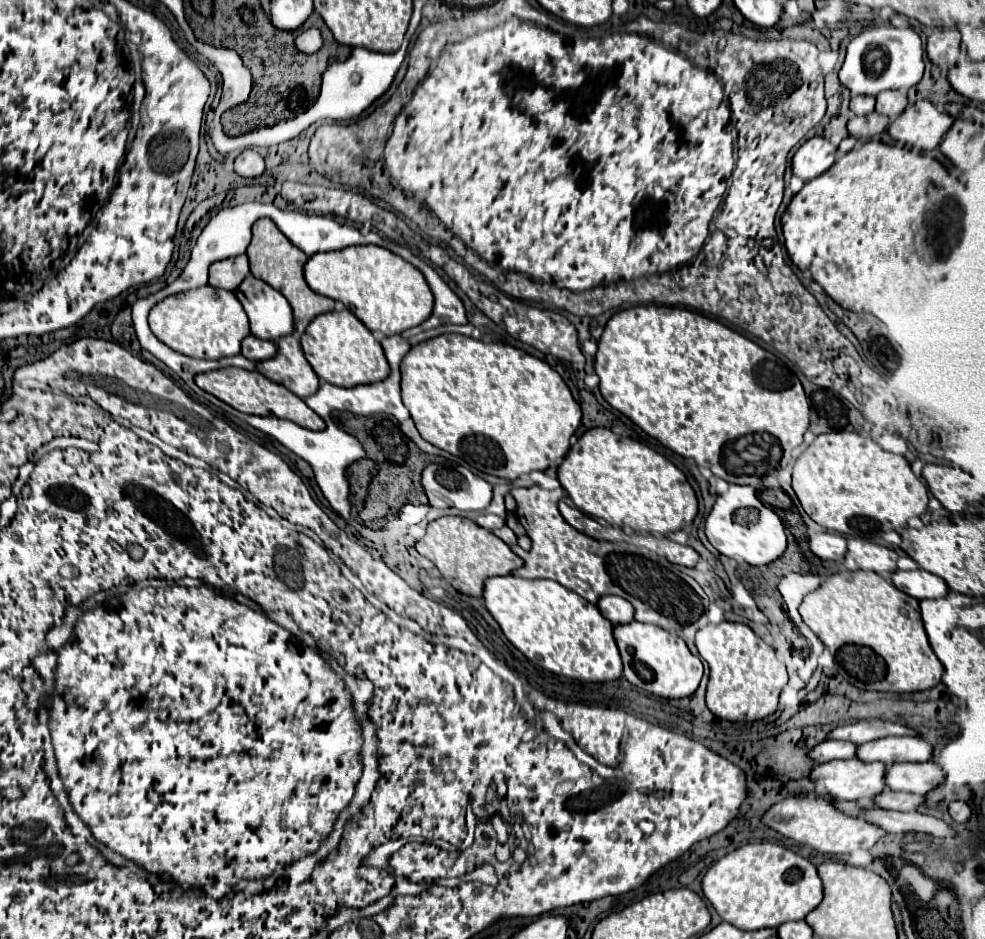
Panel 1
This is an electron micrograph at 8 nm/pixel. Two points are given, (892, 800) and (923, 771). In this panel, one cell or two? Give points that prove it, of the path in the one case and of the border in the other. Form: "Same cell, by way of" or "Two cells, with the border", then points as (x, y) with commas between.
Two cells, with the border (886, 789), (901, 792), (910, 792), (911, 794), (925, 796)

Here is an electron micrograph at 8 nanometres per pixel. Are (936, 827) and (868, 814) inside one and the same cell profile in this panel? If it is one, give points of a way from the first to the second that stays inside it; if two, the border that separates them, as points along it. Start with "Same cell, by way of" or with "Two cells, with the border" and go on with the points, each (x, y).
Same cell, by way of (902, 824)

